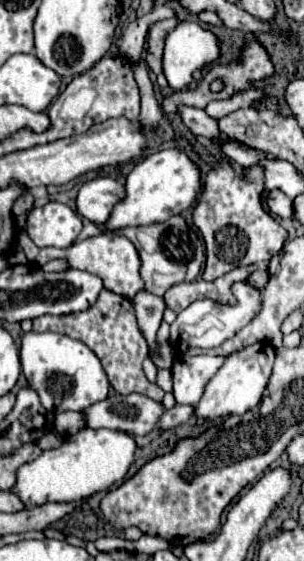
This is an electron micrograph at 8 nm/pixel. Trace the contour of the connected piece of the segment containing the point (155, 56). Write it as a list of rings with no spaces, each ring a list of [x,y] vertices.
[[[172,18],[172,20],[160,20],[156,24],[150,26],[148,30],[148,56],[146,62],[150,66],[150,70],[154,74],[162,72],[162,54],[164,54],[164,40],[168,36],[168,32],[172,32],[176,28],[180,20]]]

